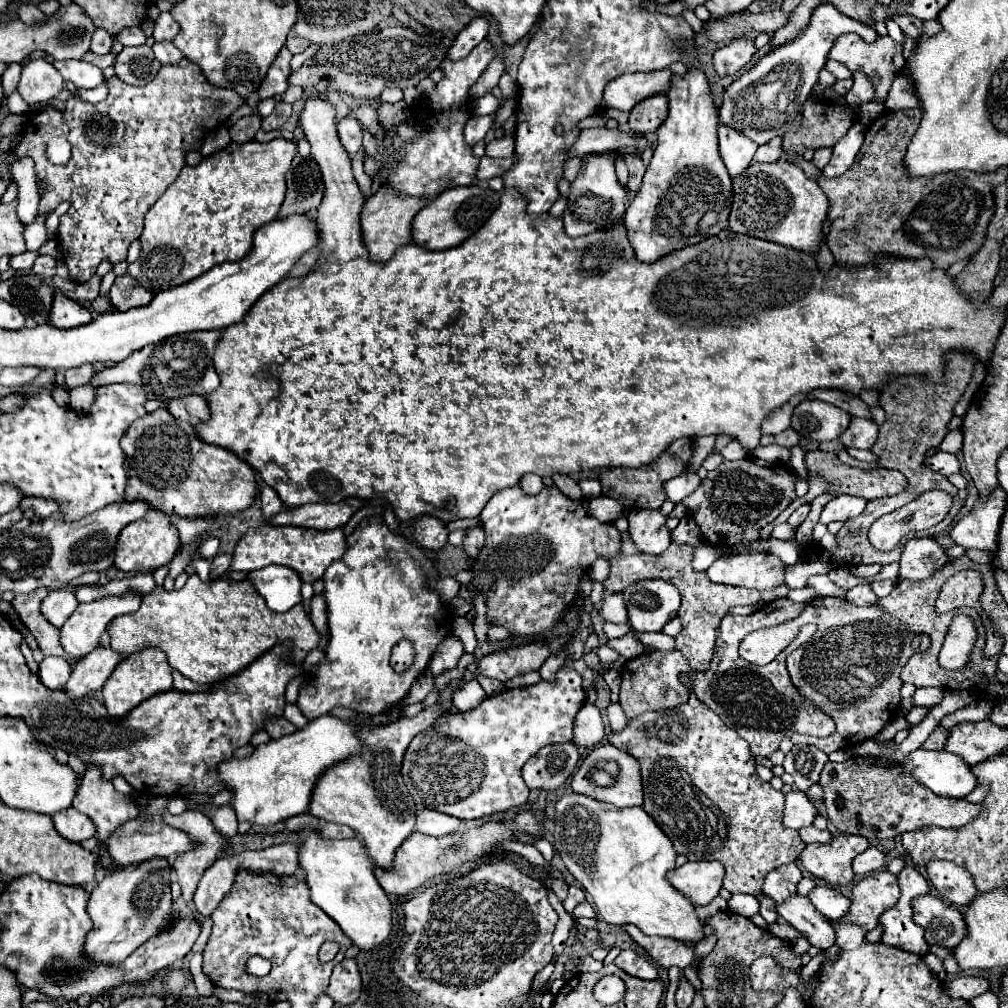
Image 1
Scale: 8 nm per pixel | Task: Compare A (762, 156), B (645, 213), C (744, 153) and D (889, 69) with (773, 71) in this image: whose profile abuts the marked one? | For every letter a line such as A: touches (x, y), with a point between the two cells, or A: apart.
A: touches (769, 140)
B: touches (717, 116)
C: touches (740, 133)
D: touches (849, 32)

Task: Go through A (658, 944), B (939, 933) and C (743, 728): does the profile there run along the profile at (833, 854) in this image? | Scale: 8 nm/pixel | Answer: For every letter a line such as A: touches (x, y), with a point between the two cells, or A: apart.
A: apart
B: apart
C: apart

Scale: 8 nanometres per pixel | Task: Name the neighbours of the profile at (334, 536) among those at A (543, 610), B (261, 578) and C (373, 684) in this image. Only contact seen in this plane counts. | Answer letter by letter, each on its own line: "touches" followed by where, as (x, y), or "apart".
A: apart
B: touches (280, 565)
C: touches (338, 559)

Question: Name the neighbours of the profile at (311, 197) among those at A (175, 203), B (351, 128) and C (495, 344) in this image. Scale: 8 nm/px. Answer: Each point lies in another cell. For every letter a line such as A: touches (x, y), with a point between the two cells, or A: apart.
A: touches (285, 185)
B: apart
C: touches (321, 179)

